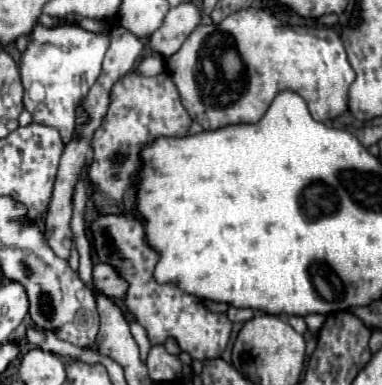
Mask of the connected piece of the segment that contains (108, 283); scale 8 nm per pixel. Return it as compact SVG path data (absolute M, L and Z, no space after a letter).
M97 263L93 269L93 279L95 279L95 289L101 293L107 293L111 299L123 299L129 283L119 275L119 271L109 265L109 263Z

